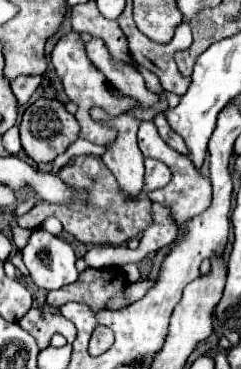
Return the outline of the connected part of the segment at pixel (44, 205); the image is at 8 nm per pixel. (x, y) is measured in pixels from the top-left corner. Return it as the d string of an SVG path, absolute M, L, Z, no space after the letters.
M96 155L72 157L60 169L58 177L70 187L86 191L86 195L88 195L86 201L88 203L80 203L80 201L76 201L76 203L48 203L48 201L40 201L36 207L32 207L26 215L20 217L20 225L26 227L26 229L38 229L46 217L56 217L56 219L62 221L64 231L74 235L80 243L122 245L122 243L130 241L132 237L136 237L140 231L144 231L150 225L150 205L152 205L152 201L148 199L146 193L152 191L152 189L168 185L168 181L172 179L172 171L168 169L168 165L164 165L158 159L146 159L146 185L144 185L142 195L134 201L126 199L120 193L114 175L104 165L104 161Z

